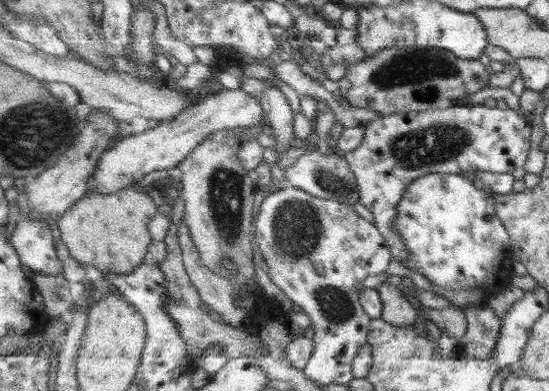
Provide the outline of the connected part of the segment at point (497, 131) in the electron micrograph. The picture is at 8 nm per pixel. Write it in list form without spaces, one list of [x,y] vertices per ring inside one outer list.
[[[483,104],[475,105],[453,105],[449,108],[435,108],[429,110],[416,110],[415,112],[399,112],[397,114],[390,114],[389,116],[376,117],[373,120],[365,123],[363,126],[363,142],[359,144],[355,149],[344,152],[341,157],[346,160],[349,170],[353,173],[356,191],[358,194],[358,203],[364,206],[373,215],[373,224],[379,231],[379,234],[385,239],[386,245],[389,247],[390,257],[392,260],[397,261],[402,265],[403,261],[408,259],[408,252],[402,243],[402,236],[398,234],[397,230],[392,230],[392,222],[396,220],[396,204],[399,202],[401,195],[406,191],[405,187],[413,179],[420,176],[431,173],[443,173],[443,174],[460,174],[460,172],[492,172],[492,173],[505,173],[511,174],[515,168],[522,168],[527,156],[527,150],[529,149],[529,136],[530,136],[530,124],[524,120],[519,113],[509,108],[501,110],[497,107],[487,108]]]

